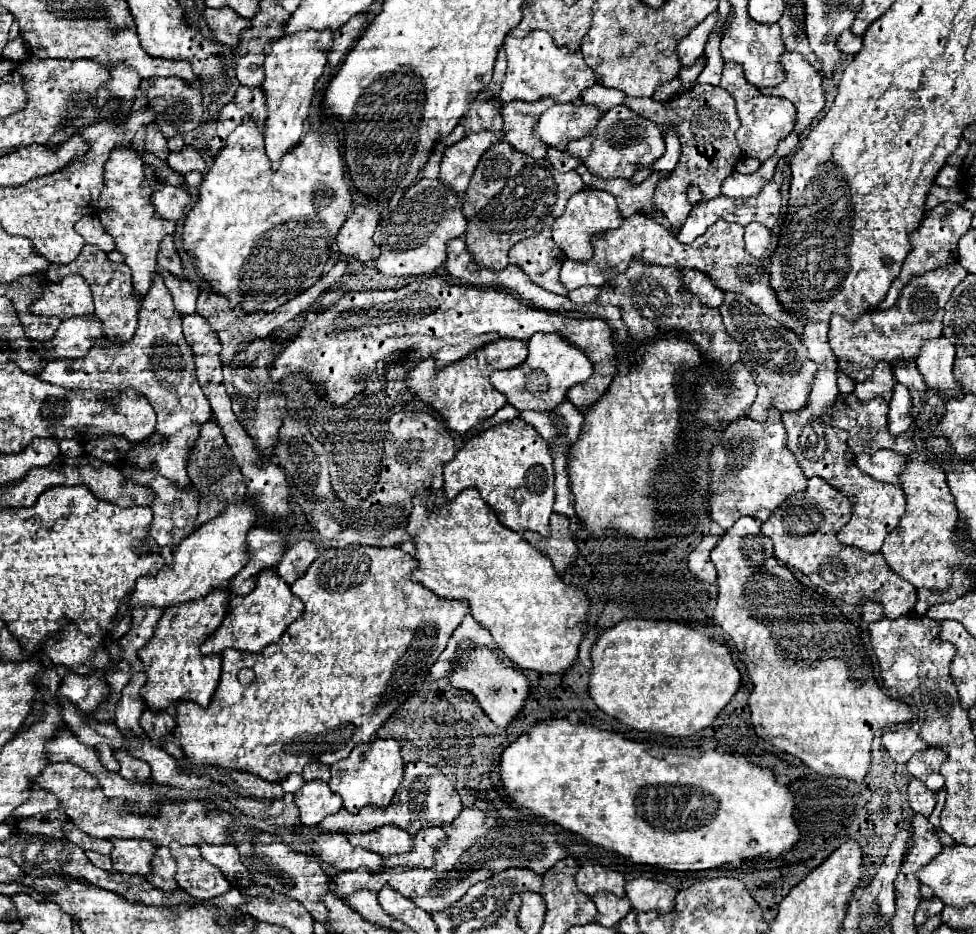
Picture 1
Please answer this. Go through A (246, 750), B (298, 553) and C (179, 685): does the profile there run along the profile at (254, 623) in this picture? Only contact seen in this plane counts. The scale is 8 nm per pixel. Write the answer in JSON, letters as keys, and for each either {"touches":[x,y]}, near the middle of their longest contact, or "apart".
{"A":{"touches":[267,645]},"B":{"touches":[281,577]},"C":{"touches":[214,632]}}

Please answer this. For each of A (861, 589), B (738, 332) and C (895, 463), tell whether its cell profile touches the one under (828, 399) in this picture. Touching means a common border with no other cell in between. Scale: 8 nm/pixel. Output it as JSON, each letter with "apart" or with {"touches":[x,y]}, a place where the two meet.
{"A":{"touches":[850,516]},"B":{"touches":[812,378]},"C":{"touches":[872,477]}}

